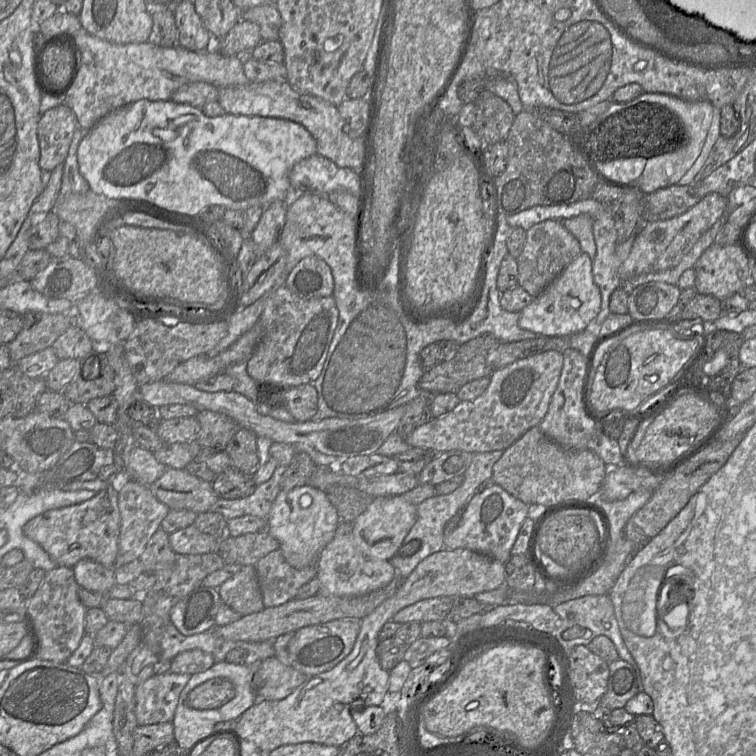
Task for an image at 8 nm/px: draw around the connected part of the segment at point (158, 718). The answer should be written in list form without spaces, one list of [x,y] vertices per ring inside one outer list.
[[[170,672],[154,674],[135,687],[138,725],[172,722],[180,694],[191,675]]]

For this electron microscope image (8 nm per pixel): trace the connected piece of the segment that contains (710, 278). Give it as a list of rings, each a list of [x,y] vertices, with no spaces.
[[[713,243],[697,260],[694,265],[694,289],[698,294],[710,295],[720,301],[738,293],[751,282],[751,264],[742,251],[734,244],[719,246]]]

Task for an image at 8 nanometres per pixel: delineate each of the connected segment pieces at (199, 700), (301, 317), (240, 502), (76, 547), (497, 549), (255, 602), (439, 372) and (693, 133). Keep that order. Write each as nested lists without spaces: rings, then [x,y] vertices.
[[[215,677],[193,688],[187,705],[198,710],[219,709],[236,695],[234,684],[227,678]]]
[[[286,285],[271,289],[266,293],[265,306],[259,318],[261,339],[247,361],[247,372],[258,385],[266,385],[273,390],[282,390],[302,384],[313,383],[320,375],[330,344],[338,325],[339,311],[333,296],[302,298],[294,294]]]
[[[277,466],[271,478],[258,485],[254,493],[243,499],[218,499],[210,512],[221,514],[226,520],[242,516],[268,519],[269,512],[280,489],[280,481],[287,467]]]
[[[120,471],[115,480],[109,480],[107,487],[91,499],[32,518],[24,525],[24,534],[40,545],[58,566],[72,568],[80,560],[89,559],[114,568],[120,536],[119,486]]]
[[[497,484],[482,492],[475,492],[465,505],[458,527],[445,537],[444,547],[448,550],[469,549],[506,563],[511,557],[511,549],[522,523],[526,517],[532,517],[534,508],[515,498]]]
[[[243,566],[217,590],[223,603],[241,616],[251,615],[264,609],[254,566]]]
[[[483,334],[462,344],[456,355],[448,361],[424,370],[419,381],[419,387],[423,394],[435,395],[438,393],[457,393],[468,382],[490,376],[493,369],[487,363],[487,356],[495,351],[501,343],[492,334]]]
[[[644,92],[630,102],[618,104],[617,109],[611,113],[603,113],[587,128],[580,128],[572,136],[566,137],[590,163],[589,167],[598,167],[597,163],[603,162],[615,165],[626,163],[631,158],[645,158],[645,168],[634,187],[644,195],[649,195],[659,189],[676,185],[692,167],[705,142],[712,122],[713,108],[708,101],[689,102],[667,94]]]

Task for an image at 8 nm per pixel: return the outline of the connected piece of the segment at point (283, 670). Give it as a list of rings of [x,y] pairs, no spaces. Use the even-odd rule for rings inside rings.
[[[276,657],[259,663],[252,688],[256,700],[282,700],[307,679],[300,671],[282,663]]]

